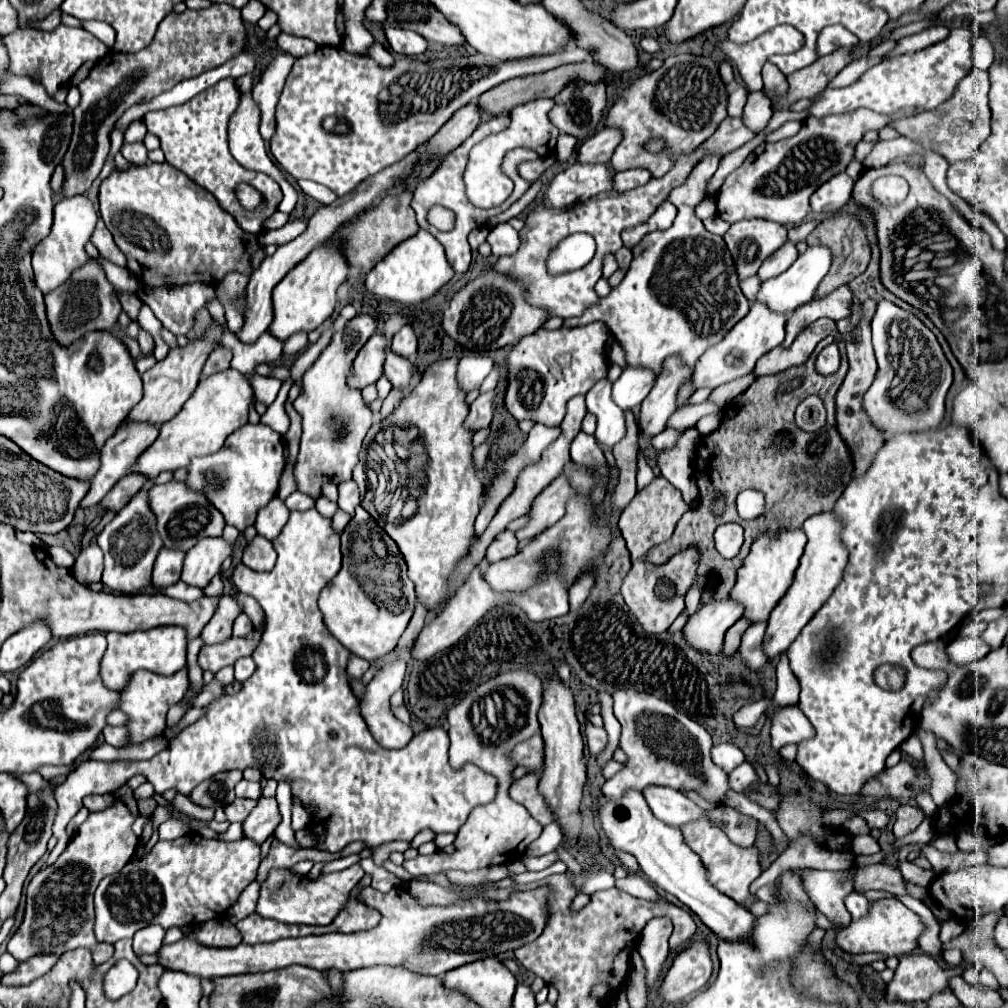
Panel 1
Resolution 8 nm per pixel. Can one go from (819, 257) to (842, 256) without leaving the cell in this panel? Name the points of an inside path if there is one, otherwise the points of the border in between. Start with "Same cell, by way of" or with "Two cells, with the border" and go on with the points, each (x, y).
Two cells, with the border (808, 247), (823, 245), (825, 248), (830, 249), (832, 256), (829, 272), (823, 278), (822, 283), (819, 284), (816, 296)

